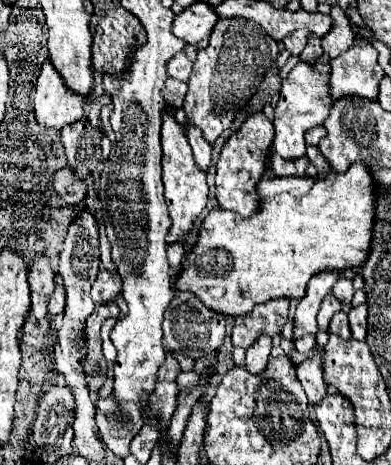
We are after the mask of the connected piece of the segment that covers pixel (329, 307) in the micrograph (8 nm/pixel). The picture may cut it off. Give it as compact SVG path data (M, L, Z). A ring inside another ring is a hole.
M329 293L329 295L325 297L321 309L319 309L319 315L317 315L317 319L319 319L319 329L329 331L331 317L333 317L337 311L341 311L341 303L337 301L337 297L335 297L333 293Z

